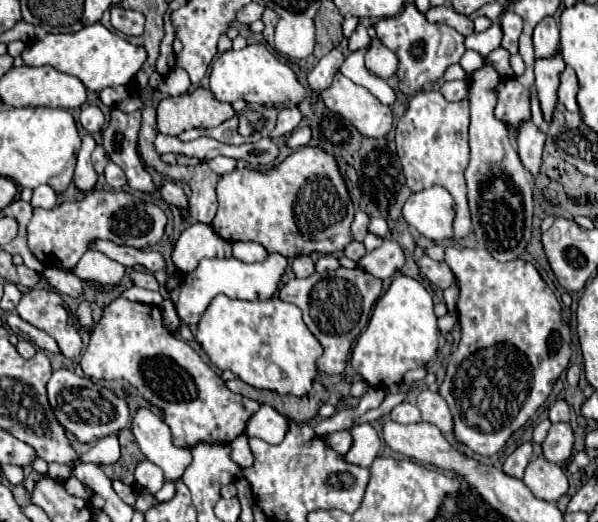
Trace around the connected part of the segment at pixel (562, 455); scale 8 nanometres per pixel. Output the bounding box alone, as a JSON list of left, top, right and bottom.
[542,423,574,463]

